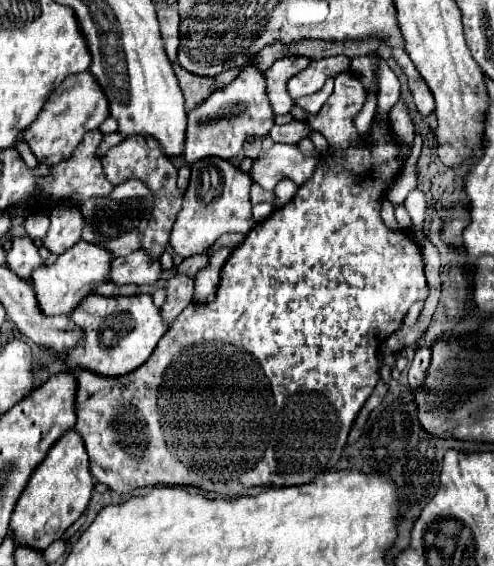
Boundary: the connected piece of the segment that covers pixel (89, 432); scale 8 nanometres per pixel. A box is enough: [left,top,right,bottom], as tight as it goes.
[73,122,429,496]

